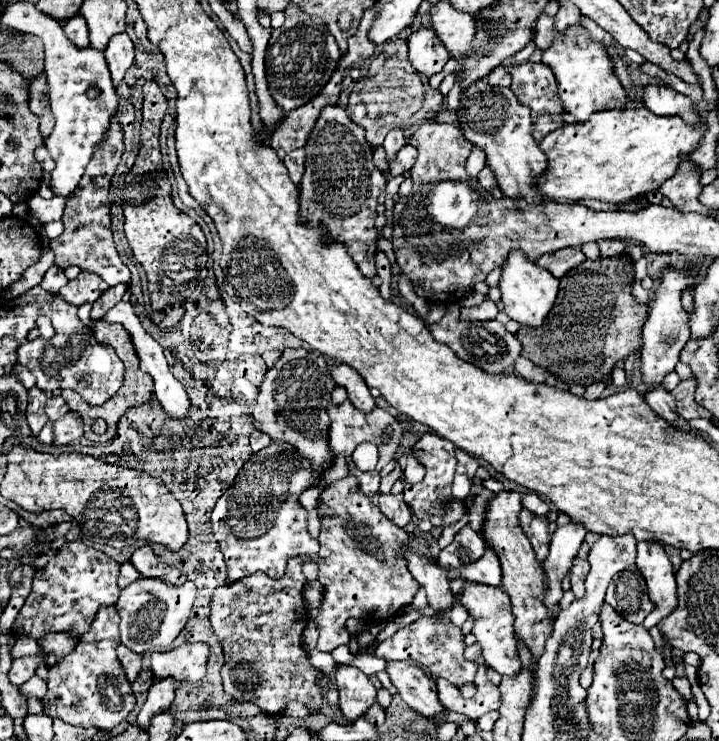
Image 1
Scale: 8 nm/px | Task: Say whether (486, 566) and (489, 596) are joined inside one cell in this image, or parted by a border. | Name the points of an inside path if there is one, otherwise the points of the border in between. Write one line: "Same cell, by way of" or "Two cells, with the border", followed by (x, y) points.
Two cells, with the border (458, 599), (461, 596), (461, 593), (463, 593), (464, 588), (468, 586), (468, 584), (490, 585), (491, 587), (501, 586)

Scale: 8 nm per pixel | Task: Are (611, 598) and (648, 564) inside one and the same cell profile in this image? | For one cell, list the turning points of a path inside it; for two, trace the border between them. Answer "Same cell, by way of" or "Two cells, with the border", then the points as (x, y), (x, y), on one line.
Two cells, with the border (636, 564), (645, 578), (648, 596), (654, 605), (653, 611), (645, 617), (642, 624)

